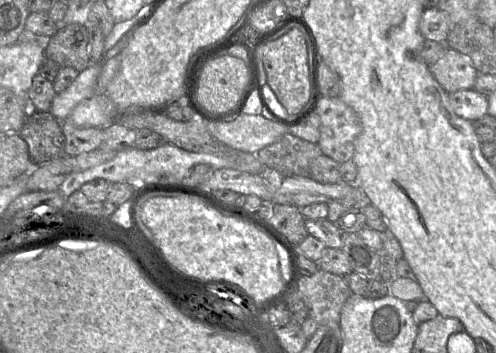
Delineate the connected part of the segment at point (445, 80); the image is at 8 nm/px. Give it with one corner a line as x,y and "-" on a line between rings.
447,49
438,61
428,66
434,79
448,93
472,89
479,75
467,57
453,49

